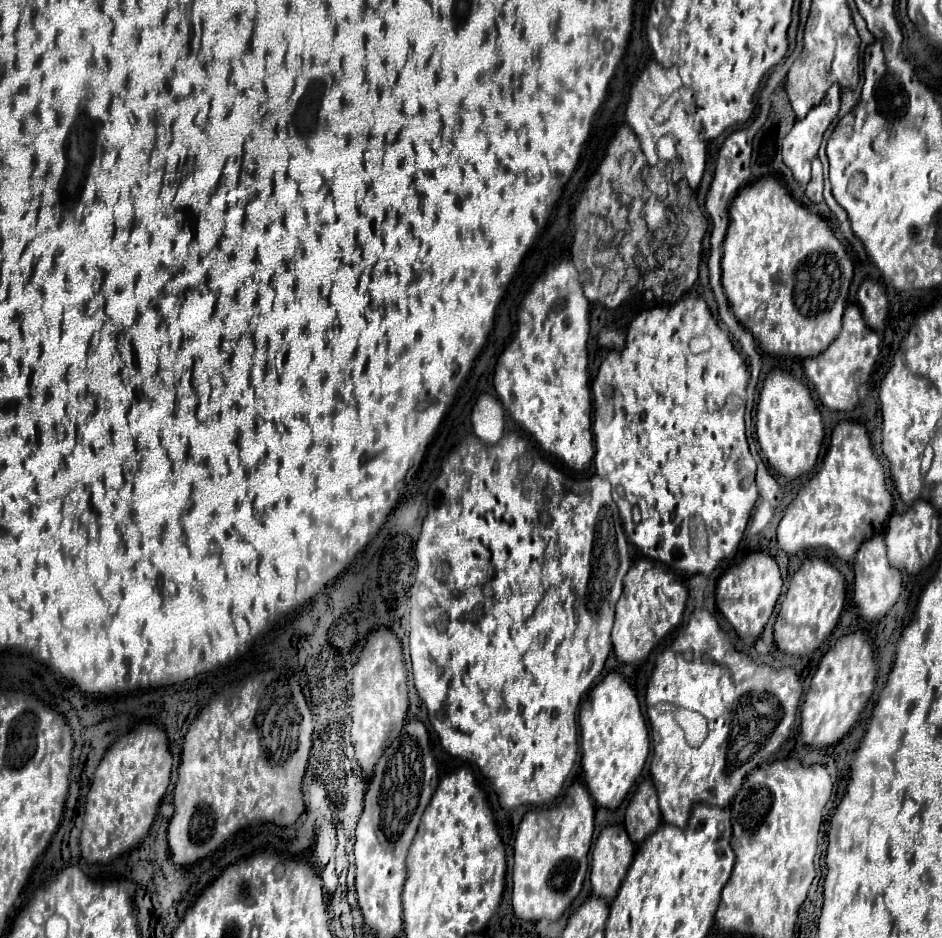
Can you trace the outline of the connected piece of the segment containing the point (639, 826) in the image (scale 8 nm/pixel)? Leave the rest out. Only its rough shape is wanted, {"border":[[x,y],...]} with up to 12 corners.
{"border":[[644,780],[626,808],[626,832],[642,844],[660,826],[656,788]]}

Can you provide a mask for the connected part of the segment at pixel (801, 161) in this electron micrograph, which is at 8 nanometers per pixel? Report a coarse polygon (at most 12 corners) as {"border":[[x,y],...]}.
{"border":[[834,84],[820,106],[782,140],[784,164],[810,180],[826,128],[840,110]]}

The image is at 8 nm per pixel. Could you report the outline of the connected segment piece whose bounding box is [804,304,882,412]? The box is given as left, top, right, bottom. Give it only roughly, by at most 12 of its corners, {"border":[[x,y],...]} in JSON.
{"border":[[846,306],[838,338],[804,360],[828,410],[854,410],[882,338]]}

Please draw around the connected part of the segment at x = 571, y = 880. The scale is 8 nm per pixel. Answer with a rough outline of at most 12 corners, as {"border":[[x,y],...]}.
{"border":[[574,782],[514,842],[514,914],[560,920],[578,898],[594,802]]}

